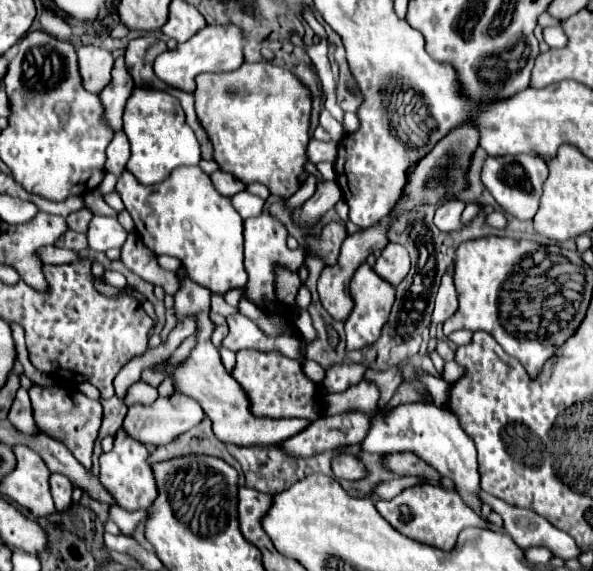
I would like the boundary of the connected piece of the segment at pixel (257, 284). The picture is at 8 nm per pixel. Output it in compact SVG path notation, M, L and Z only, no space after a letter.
M264 211L258 217L250 217L244 221L244 267L248 271L248 283L246 283L246 295L250 301L254 301L260 309L264 309L270 315L284 315L290 323L294 319L292 311L276 303L274 297L274 263L282 263L288 269L298 269L304 263L304 251L290 251L286 247L288 231L282 221L272 217L268 211Z

